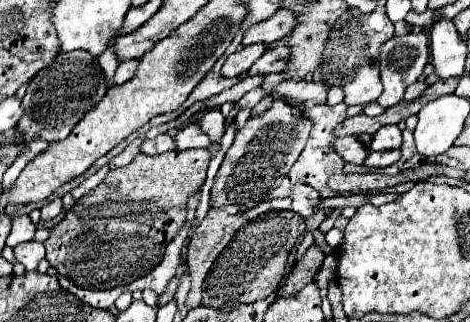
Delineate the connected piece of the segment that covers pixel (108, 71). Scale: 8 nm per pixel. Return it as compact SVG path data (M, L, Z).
M111 39L109 41L109 45L107 45L107 49L99 55L99 65L101 65L101 69L105 71L105 77L107 77L107 85L111 87L113 85L113 73L115 73L115 69L117 69L117 57L115 57L115 51L113 51L113 41L115 39Z

